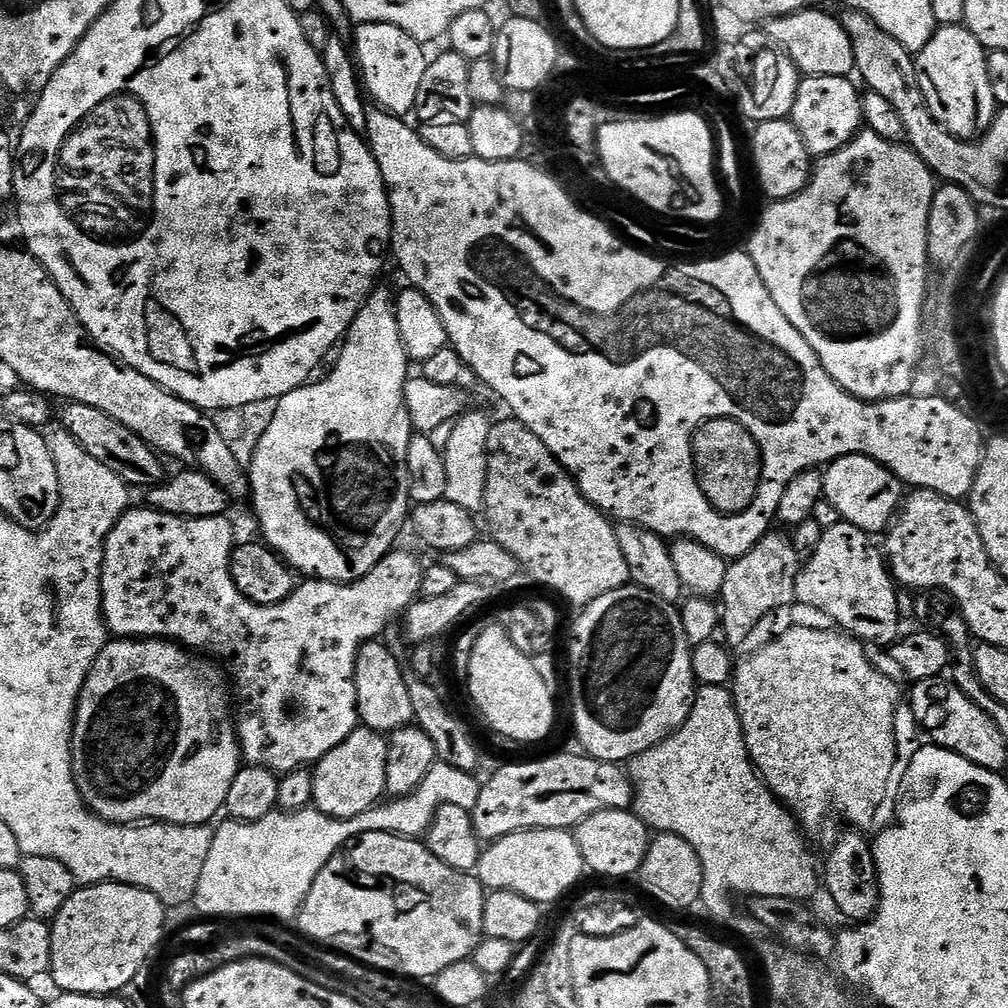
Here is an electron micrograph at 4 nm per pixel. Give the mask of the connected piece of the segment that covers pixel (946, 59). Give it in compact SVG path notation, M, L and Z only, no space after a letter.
M958 24L937 27L926 46L914 56L916 81L928 103L930 114L950 134L959 140L975 140L996 117L998 105L994 90L990 90L990 77L986 74L988 52L974 38L974 34Z

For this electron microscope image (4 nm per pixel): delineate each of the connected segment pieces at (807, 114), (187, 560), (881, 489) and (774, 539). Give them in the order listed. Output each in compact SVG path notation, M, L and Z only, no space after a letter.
M804 76L796 91L791 122L802 134L808 155L829 156L845 148L865 127L864 98L861 89L852 85L847 76Z
M147 506L129 507L114 526L114 530L110 530L110 534L104 539L104 557L100 567L100 589L102 590L102 606L100 608L104 612L104 622L108 625L108 631L113 637L126 640L147 640L149 638L170 640L193 653L203 654L205 657L219 662L225 669L232 668L230 680L234 685L234 696L235 699L236 696L240 699L240 712L238 708L234 716L234 723L236 735L240 742L241 757L248 764L253 764L259 768L268 768L277 774L293 772L296 768L307 768L315 765L316 761L321 760L326 754L330 754L330 750L334 750L334 746L343 742L361 723L356 689L358 650L369 640L383 637L384 627L396 615L397 619L416 603L421 595L420 587L424 577L424 568L410 553L393 550L380 559L380 564L374 566L374 570L370 570L370 574L366 574L362 579L356 580L352 584L335 584L329 580L308 578L303 581L305 584L301 588L299 585L281 604L255 604L250 602L250 598L246 598L242 594L242 590L238 590L232 577L234 539L232 540L232 524L228 519L227 515L194 518L193 516L175 516L169 512L159 512L158 509Z
M843 456L823 469L824 499L838 510L841 521L869 534L883 533L892 523L906 496L905 485L886 466L865 456Z
M768 531L749 552L728 565L718 600L722 605L722 636L729 645L742 643L771 612L796 600L796 579L802 562L794 550L791 535L783 536L776 531Z

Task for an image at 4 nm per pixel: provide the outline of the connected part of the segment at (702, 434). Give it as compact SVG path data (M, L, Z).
M732 412L728 416L704 416L688 432L688 472L692 472L692 484L696 484L700 500L720 520L744 520L756 504L769 504L774 495L771 487L762 486L762 473L768 472L768 456L764 456L764 444L756 444L755 440L756 432L740 416L732 416Z

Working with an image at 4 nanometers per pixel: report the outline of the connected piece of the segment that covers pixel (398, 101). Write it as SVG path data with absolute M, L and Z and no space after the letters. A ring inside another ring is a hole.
M357 23L354 28L355 40L354 59L358 75L371 103L393 116L407 117L416 107L418 86L422 86L422 74L426 74L429 57L424 56L425 45L406 34L406 30L389 24Z

